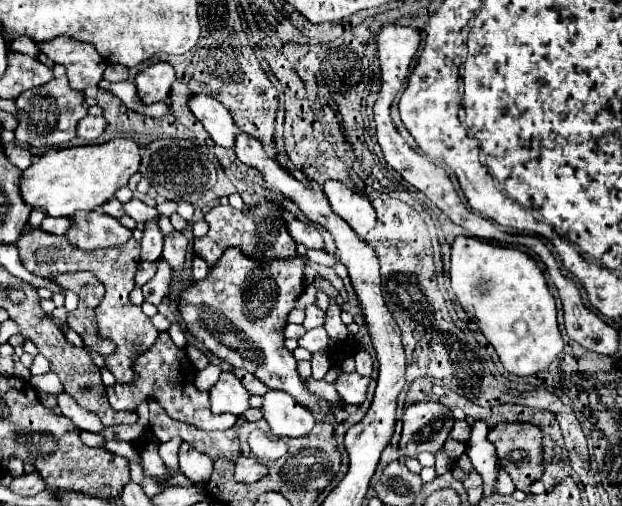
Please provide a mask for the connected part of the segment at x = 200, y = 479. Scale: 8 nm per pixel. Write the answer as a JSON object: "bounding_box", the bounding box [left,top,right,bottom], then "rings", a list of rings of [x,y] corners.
{"bounding_box":[178,443,212,487],"rings":[[[182,443],[178,451],[180,471],[194,481],[194,485],[204,487],[212,473],[212,459],[200,451],[196,451],[190,443]]]}

